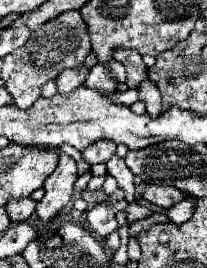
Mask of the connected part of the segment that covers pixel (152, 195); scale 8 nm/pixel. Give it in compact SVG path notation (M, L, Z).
M150 184L144 190L144 198L160 208L170 208L172 204L180 202L184 198L184 192L180 192L174 186L158 186L158 184Z

